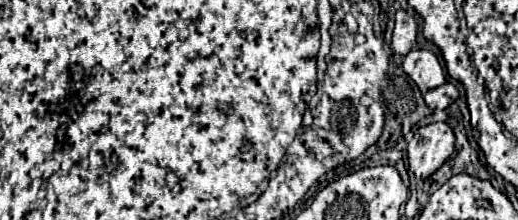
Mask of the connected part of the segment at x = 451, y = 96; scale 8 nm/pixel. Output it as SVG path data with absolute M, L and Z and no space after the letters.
M445 83L425 93L425 103L431 109L447 109L455 99L457 99L457 89L451 83Z

